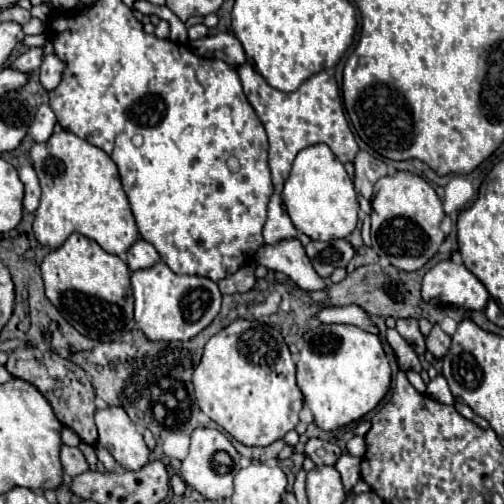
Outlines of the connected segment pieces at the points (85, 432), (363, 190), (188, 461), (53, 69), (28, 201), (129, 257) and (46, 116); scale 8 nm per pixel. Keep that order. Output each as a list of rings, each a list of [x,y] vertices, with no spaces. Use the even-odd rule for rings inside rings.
[[[18,348],[14,352],[10,352],[10,358],[6,362],[6,370],[16,376],[22,378],[26,382],[30,382],[32,386],[36,386],[42,396],[50,402],[56,418],[72,428],[80,440],[88,442],[88,444],[96,444],[98,440],[98,432],[96,432],[96,424],[94,424],[94,388],[86,376],[86,372],[76,366],[74,362],[58,356],[52,350],[38,350],[38,348]]]
[[[358,152],[356,160],[354,160],[354,168],[356,168],[354,186],[364,198],[370,200],[376,180],[386,176],[386,164],[368,152]]]
[[[196,428],[192,432],[192,444],[190,444],[190,452],[188,456],[182,460],[182,468],[180,468],[180,476],[182,480],[186,480],[186,484],[194,490],[198,490],[200,494],[204,494],[208,500],[224,500],[224,498],[230,498],[232,496],[232,478],[234,474],[238,472],[238,460],[240,460],[240,454],[236,452],[236,448],[232,446],[232,442],[228,440],[228,436],[220,430],[214,430],[214,428]],[[216,452],[228,452],[234,466],[230,468],[228,476],[220,476],[216,470],[214,470],[214,454]]]
[[[48,54],[40,66],[40,84],[46,90],[54,90],[62,80],[64,68],[66,68],[64,60],[60,60],[56,54]]]
[[[26,164],[18,172],[20,172],[20,180],[24,184],[24,208],[28,212],[34,212],[40,202],[40,182],[38,182],[36,170],[32,164]]]
[[[138,240],[132,244],[132,248],[126,252],[124,256],[128,268],[134,272],[134,270],[144,270],[144,268],[150,268],[152,264],[160,262],[160,254],[158,250],[148,244],[146,240]]]
[[[42,104],[42,106],[38,108],[38,112],[36,112],[34,122],[30,124],[28,134],[30,134],[36,142],[46,142],[46,140],[52,136],[56,122],[58,122],[58,120],[56,120],[56,114],[52,112],[52,108],[50,108],[48,104]]]

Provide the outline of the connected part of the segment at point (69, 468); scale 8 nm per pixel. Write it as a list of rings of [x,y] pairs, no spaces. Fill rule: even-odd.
[[[62,446],[62,454],[60,454],[64,472],[68,476],[78,476],[82,472],[86,472],[90,466],[84,458],[84,454],[80,452],[80,448],[70,448],[70,446]]]

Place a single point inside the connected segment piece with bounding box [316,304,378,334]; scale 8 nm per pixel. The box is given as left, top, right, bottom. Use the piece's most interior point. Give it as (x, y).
(353, 314)

